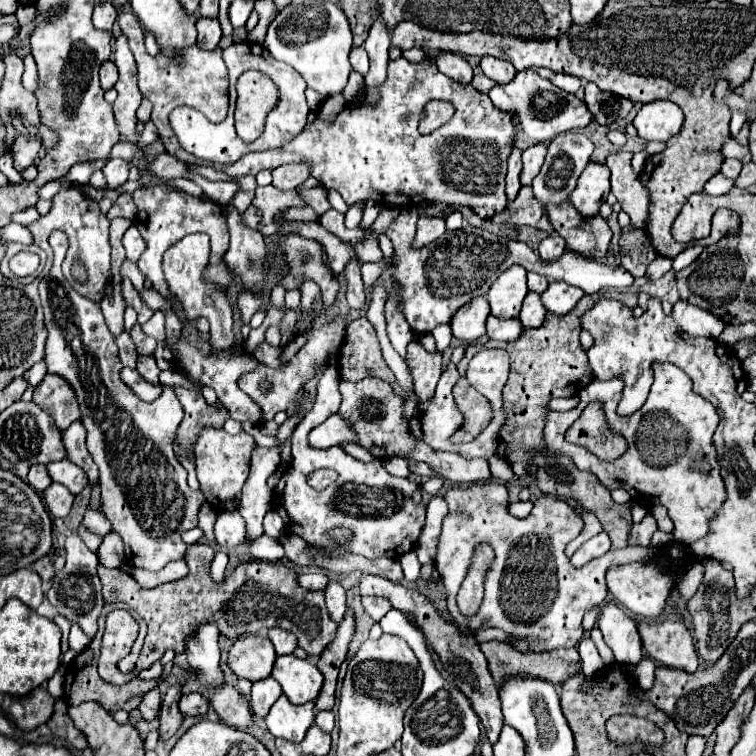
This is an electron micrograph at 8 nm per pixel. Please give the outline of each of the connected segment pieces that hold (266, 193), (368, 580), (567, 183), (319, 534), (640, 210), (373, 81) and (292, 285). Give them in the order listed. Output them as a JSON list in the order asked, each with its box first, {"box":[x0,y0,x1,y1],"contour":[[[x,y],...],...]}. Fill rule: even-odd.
[{"box":[252,185,306,223],"contour":[[[274,185],[258,187],[256,197],[254,197],[252,203],[262,211],[264,223],[272,223],[274,217],[286,207],[294,207],[294,205],[298,205],[298,207],[306,206],[296,191],[282,191],[282,189],[276,189]]]},{"box":[360,575,504,743],"contour":[[[362,575],[360,579],[360,593],[362,595],[380,595],[380,597],[386,597],[394,609],[398,611],[404,611],[404,613],[410,613],[416,617],[418,625],[422,627],[424,631],[424,637],[426,641],[434,647],[438,659],[442,661],[446,673],[452,677],[452,681],[456,683],[456,687],[472,701],[472,707],[474,711],[478,713],[484,729],[486,729],[486,735],[490,739],[490,743],[498,741],[498,735],[502,731],[502,725],[504,725],[504,717],[502,717],[502,707],[500,707],[500,697],[498,697],[498,687],[488,671],[488,663],[480,651],[480,647],[470,639],[470,637],[462,637],[458,627],[444,621],[442,615],[434,609],[434,605],[430,603],[430,599],[426,595],[422,595],[418,589],[408,589],[400,583],[392,583],[388,579],[382,579],[378,575]]]},{"box":[532,131,594,207],"contour":[[[566,131],[560,133],[558,137],[554,137],[548,145],[548,155],[546,161],[540,169],[540,173],[534,177],[532,187],[534,187],[534,195],[536,199],[546,207],[548,203],[564,203],[572,189],[576,187],[576,179],[580,177],[580,173],[584,171],[586,163],[590,161],[590,155],[594,151],[594,143],[582,135],[582,133],[574,133],[574,131]]]},{"box":[280,367,426,559],"contour":[[[328,367],[318,383],[318,397],[314,407],[304,415],[304,419],[298,423],[298,427],[292,433],[292,481],[284,483],[282,489],[282,501],[280,505],[286,511],[286,531],[300,535],[310,545],[316,545],[317,549],[324,549],[333,557],[352,552],[364,555],[368,559],[378,559],[384,555],[396,555],[400,549],[400,555],[410,551],[416,541],[420,539],[424,517],[426,517],[426,505],[414,503],[412,495],[416,493],[418,485],[404,479],[394,477],[386,471],[380,459],[364,463],[354,457],[350,457],[340,447],[330,449],[312,449],[306,443],[306,433],[316,427],[326,417],[334,415],[340,407],[340,391],[338,391],[338,369]],[[328,467],[338,473],[338,479],[324,491],[314,491],[306,485],[308,469]],[[334,527],[346,527],[352,531],[350,544],[339,548],[335,546],[328,531]]]},{"box":[606,153,648,229],"contour":[[[612,153],[606,157],[606,165],[612,171],[612,193],[622,205],[622,211],[630,215],[636,229],[644,229],[648,219],[648,191],[638,181],[630,159],[632,153]]]},{"box":[364,17,390,87],"contour":[[[378,17],[372,23],[372,29],[368,33],[368,39],[364,41],[364,47],[370,55],[370,71],[364,77],[366,87],[376,87],[386,77],[386,65],[388,65],[388,49],[390,49],[390,31],[386,23]]]},{"box":[282,235,338,307],"contour":[[[284,235],[284,249],[288,253],[290,271],[282,283],[286,289],[296,289],[298,281],[314,279],[322,289],[324,307],[330,305],[338,291],[338,281],[322,259],[322,245],[318,241],[310,241],[298,235]]]}]

